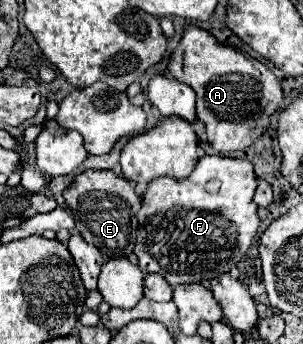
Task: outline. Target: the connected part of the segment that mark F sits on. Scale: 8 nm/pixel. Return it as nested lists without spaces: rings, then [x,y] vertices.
[[[204,156],[196,164],[190,178],[182,182],[170,180],[168,176],[154,180],[142,198],[142,208],[138,210],[140,226],[134,252],[138,256],[140,270],[144,274],[156,272],[164,276],[170,286],[194,284],[194,282],[210,286],[210,280],[214,276],[230,272],[230,268],[236,266],[248,252],[256,236],[256,230],[260,226],[258,206],[254,202],[256,186],[258,178],[248,160],[220,158],[220,156]]]

